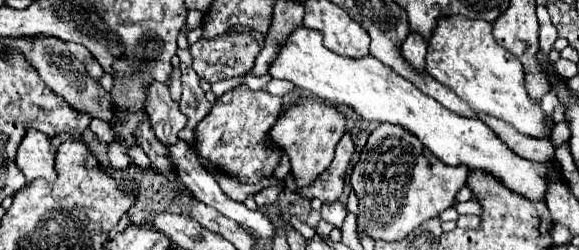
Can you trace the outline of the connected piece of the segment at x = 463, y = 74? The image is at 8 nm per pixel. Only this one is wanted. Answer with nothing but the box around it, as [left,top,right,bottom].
[426,16,550,138]

